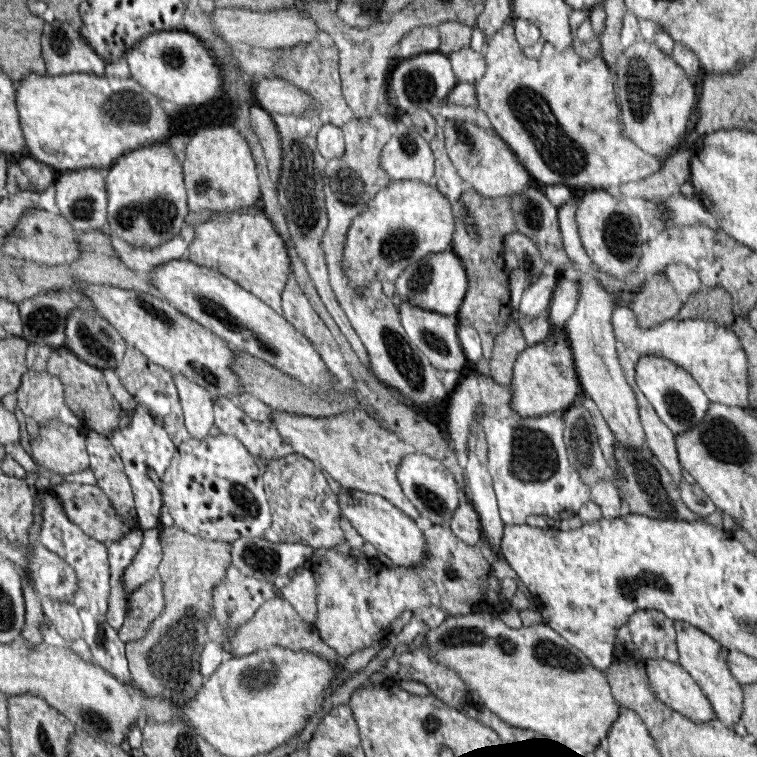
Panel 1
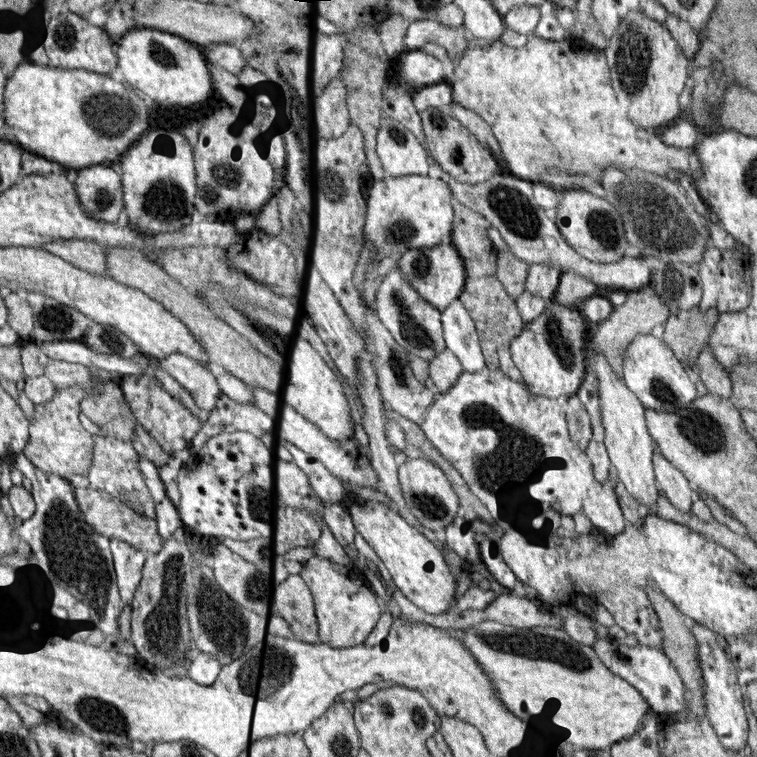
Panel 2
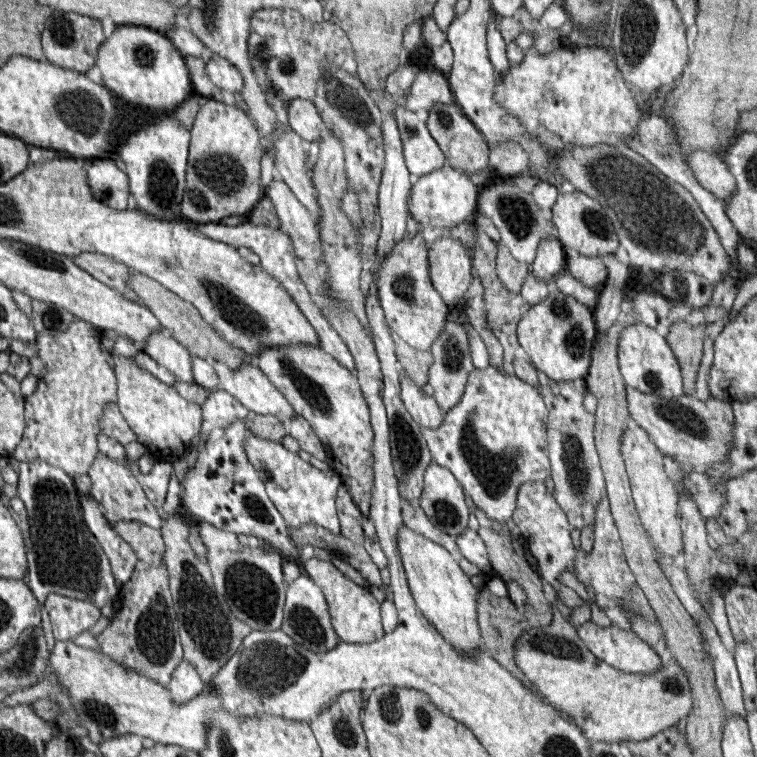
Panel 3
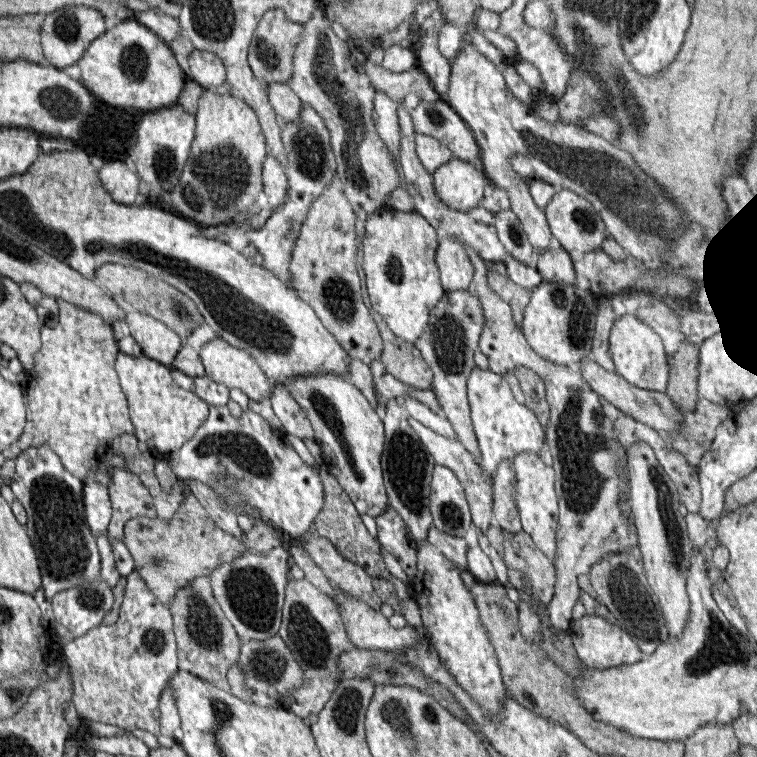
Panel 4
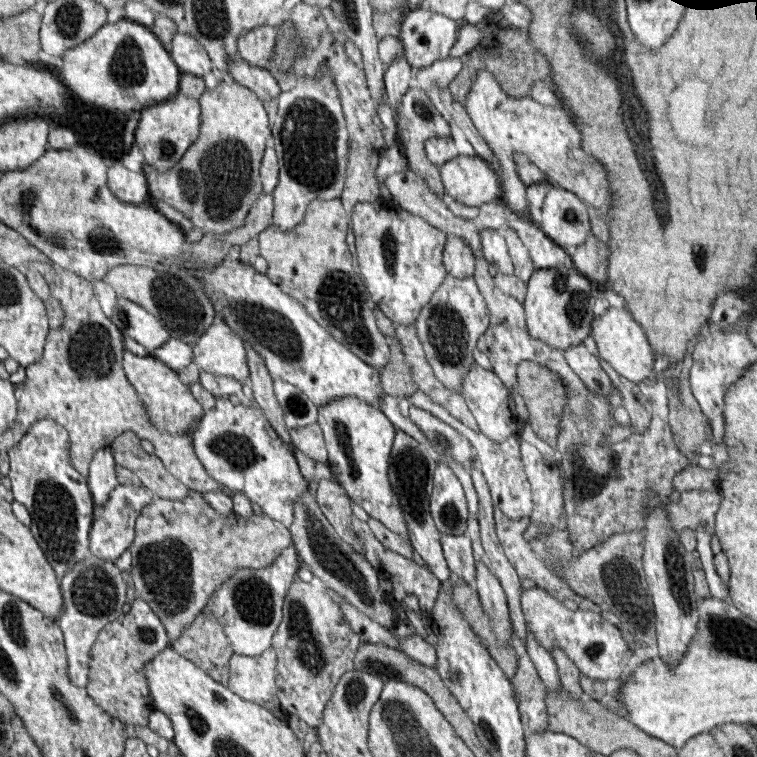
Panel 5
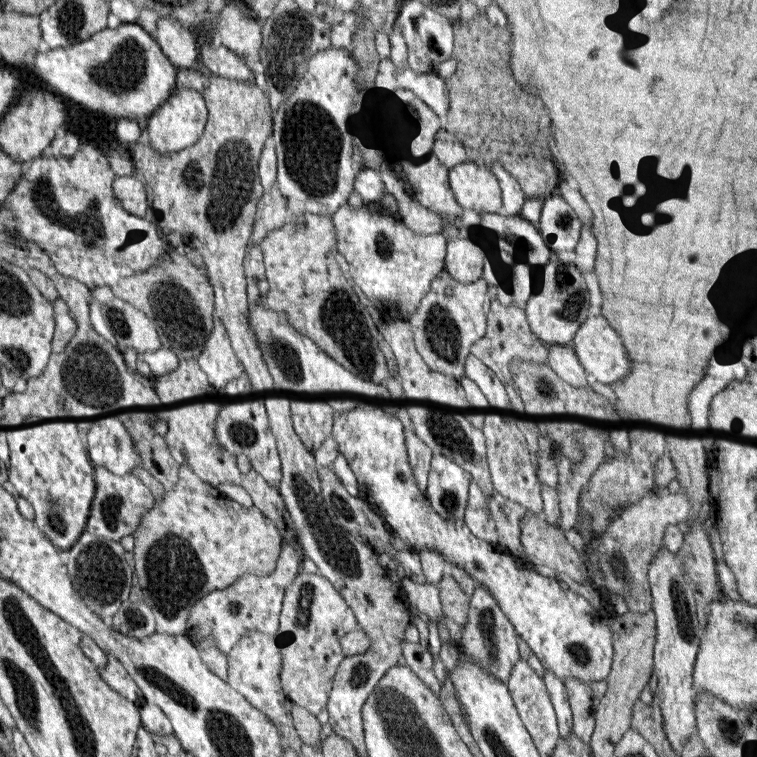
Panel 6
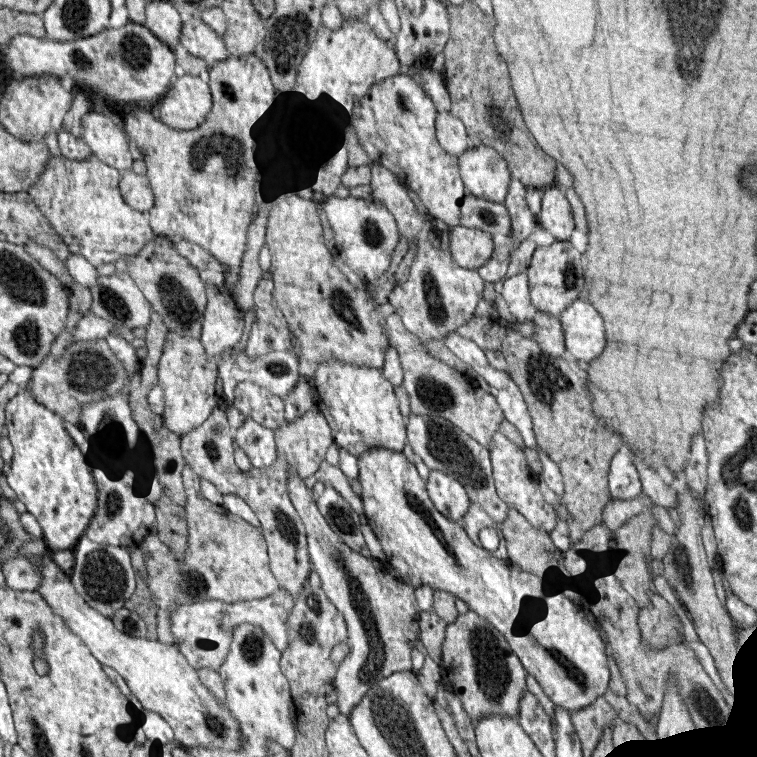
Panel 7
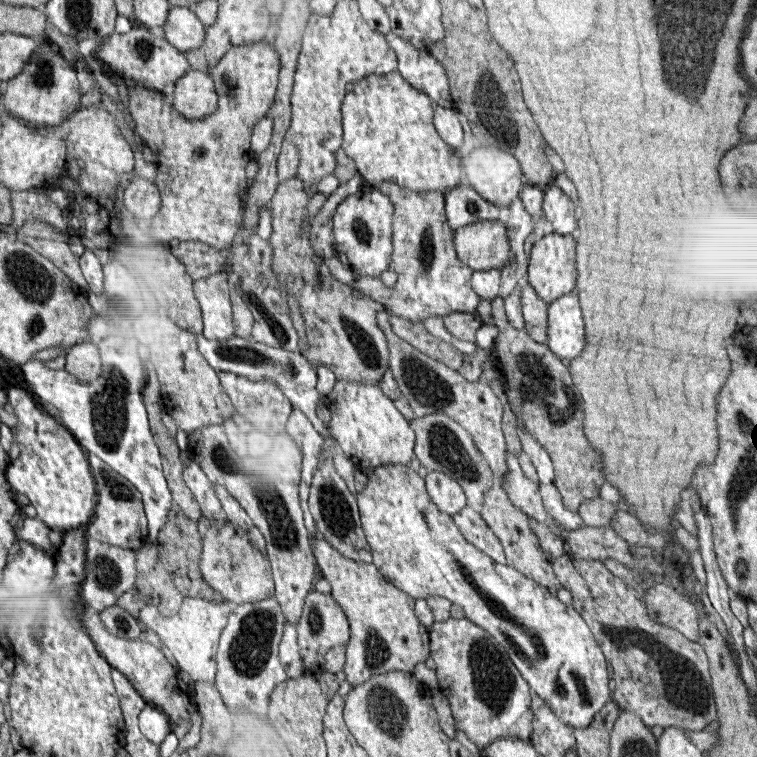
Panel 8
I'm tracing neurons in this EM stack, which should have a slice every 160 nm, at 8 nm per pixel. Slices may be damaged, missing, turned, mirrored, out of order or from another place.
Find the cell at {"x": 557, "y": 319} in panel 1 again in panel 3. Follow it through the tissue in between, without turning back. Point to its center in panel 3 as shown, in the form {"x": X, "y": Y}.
{"x": 590, "y": 271}

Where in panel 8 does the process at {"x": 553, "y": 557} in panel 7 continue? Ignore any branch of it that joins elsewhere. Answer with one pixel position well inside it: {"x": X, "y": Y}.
{"x": 522, "y": 552}

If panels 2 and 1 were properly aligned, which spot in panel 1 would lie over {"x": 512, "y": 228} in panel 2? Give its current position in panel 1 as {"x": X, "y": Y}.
{"x": 519, "y": 228}

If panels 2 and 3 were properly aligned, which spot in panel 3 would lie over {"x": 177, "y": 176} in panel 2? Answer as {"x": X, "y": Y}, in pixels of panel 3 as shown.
{"x": 170, "y": 176}

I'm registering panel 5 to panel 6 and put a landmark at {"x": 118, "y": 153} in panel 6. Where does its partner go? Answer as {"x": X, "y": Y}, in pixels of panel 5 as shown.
{"x": 118, "y": 146}

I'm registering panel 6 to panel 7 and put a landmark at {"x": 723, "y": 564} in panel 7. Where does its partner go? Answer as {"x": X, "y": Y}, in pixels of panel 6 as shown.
{"x": 723, "y": 553}

